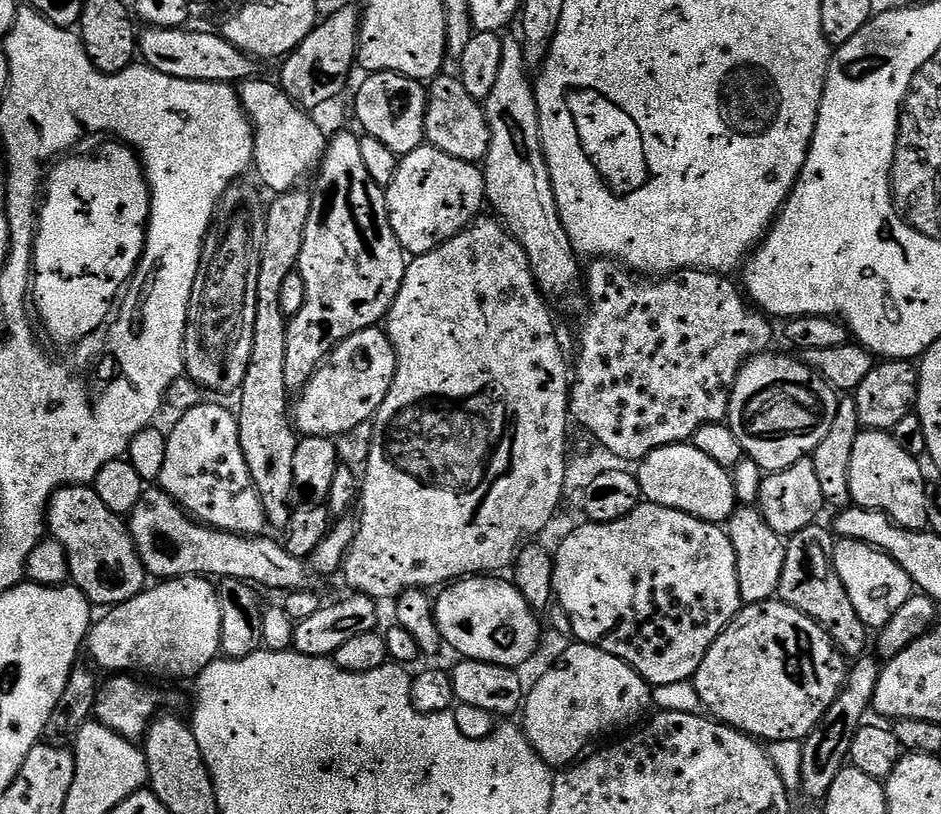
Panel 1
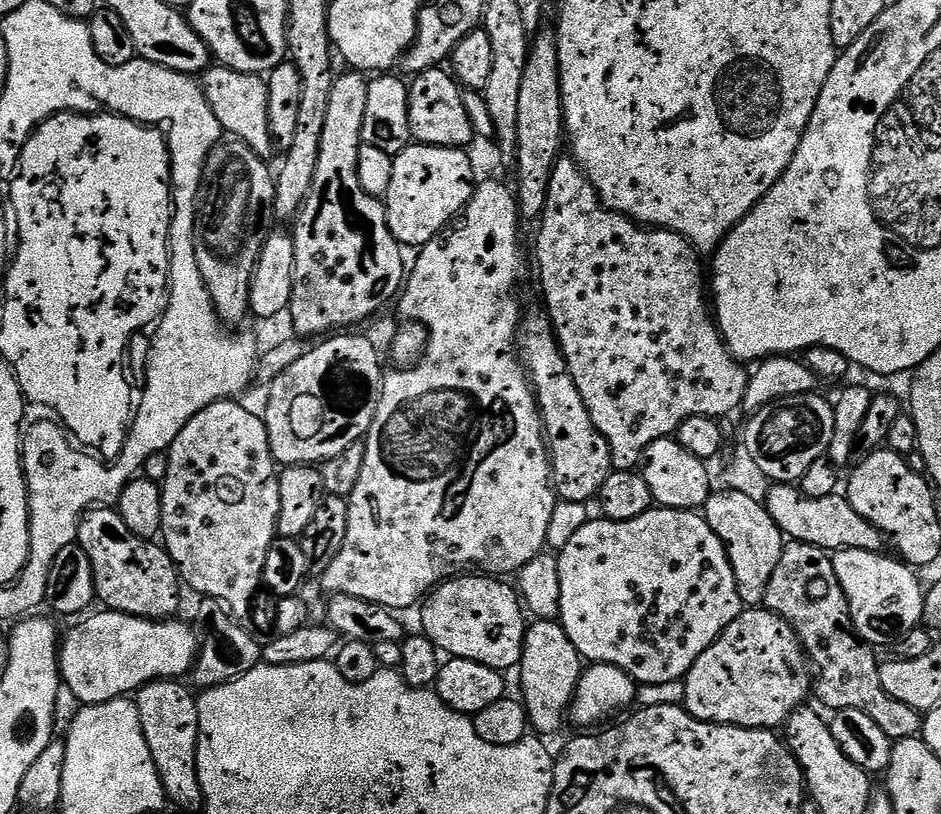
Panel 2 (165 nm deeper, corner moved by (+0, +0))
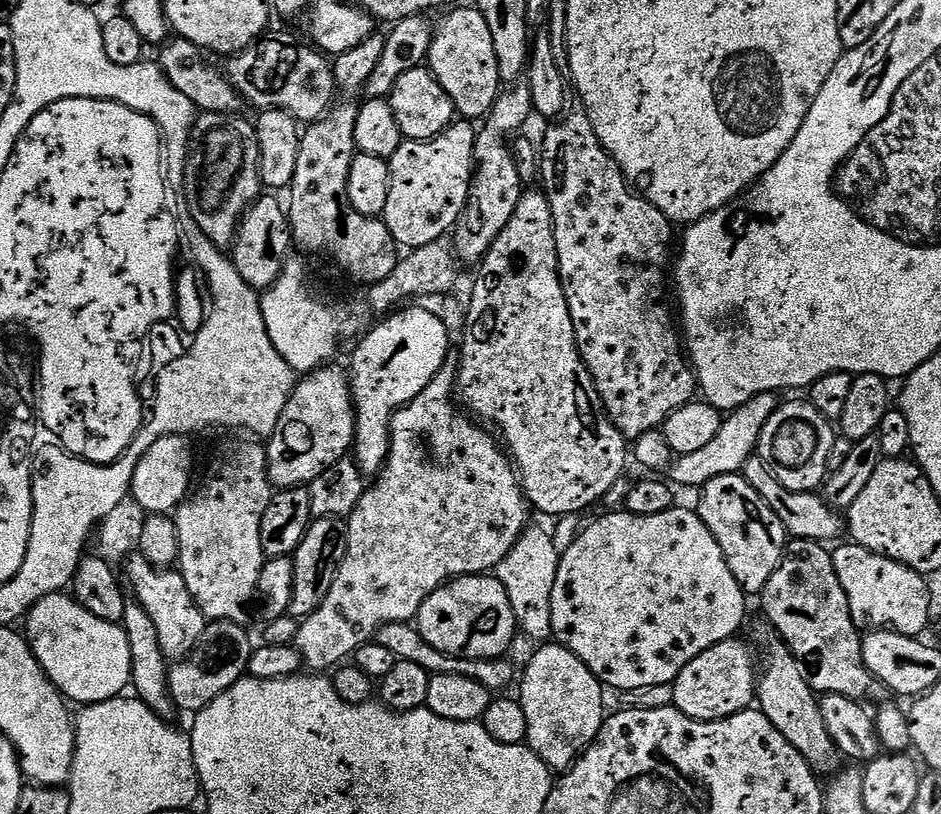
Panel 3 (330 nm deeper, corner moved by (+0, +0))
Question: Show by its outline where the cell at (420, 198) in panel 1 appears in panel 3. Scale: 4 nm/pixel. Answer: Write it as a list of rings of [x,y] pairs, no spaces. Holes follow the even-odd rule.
[[[456,122],[432,140],[404,140],[393,154],[390,161],[390,198],[386,198],[382,219],[397,245],[404,247],[405,244],[408,250],[424,247],[428,243],[443,241],[447,232],[449,235],[455,229],[472,188],[472,151],[476,145],[476,134],[477,129],[471,123]]]

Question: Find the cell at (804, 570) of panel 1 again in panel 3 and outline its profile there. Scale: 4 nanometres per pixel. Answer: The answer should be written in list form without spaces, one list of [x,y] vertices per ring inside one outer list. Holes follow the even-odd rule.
[[[789,539],[778,570],[770,574],[770,582],[766,582],[764,587],[764,612],[768,615],[769,622],[776,627],[775,635],[792,651],[792,657],[800,665],[813,692],[826,696],[842,694],[851,700],[864,702],[867,701],[867,696],[875,694],[878,681],[864,664],[862,633],[850,618],[850,602],[846,598],[846,590],[842,590],[842,582],[838,582],[832,552],[824,548],[827,547],[815,540]]]

